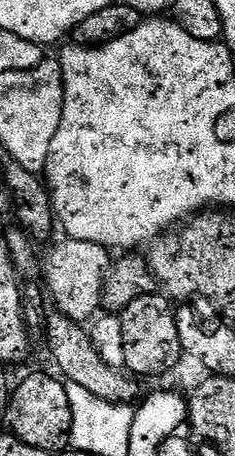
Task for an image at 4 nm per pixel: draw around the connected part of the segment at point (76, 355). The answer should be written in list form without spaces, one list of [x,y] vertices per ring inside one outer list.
[[[53,312],[45,324],[45,336],[49,354],[53,357],[54,364],[61,369],[60,377],[66,383],[79,384],[79,388],[87,388],[87,392],[92,392],[108,402],[129,404],[134,401],[132,398],[137,394],[138,383],[128,373],[111,368],[109,364],[103,364],[103,358],[99,356],[93,343],[92,333],[82,323],[76,322],[66,314]]]

